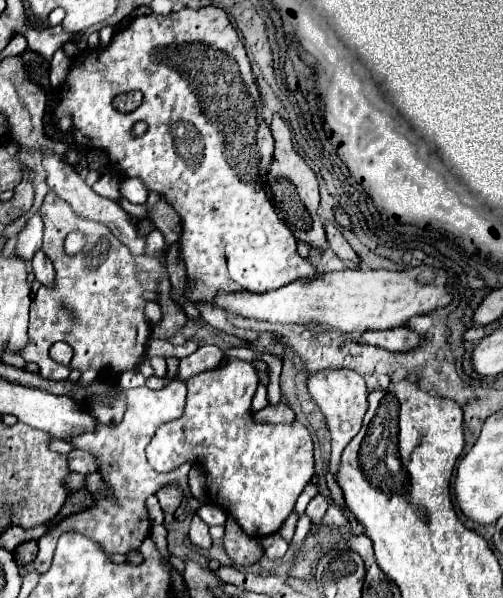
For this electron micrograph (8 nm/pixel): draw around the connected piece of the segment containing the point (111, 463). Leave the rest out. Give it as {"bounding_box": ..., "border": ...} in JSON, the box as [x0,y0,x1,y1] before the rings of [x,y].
{"bounding_box":[34,383,192,575],"border":[[[168,383],[164,389],[148,389],[148,387],[138,387],[138,389],[128,389],[124,391],[126,399],[128,399],[128,409],[124,413],[124,419],[118,427],[110,427],[110,425],[98,425],[98,429],[94,433],[84,433],[80,437],[70,439],[70,443],[76,449],[86,449],[96,457],[100,475],[108,481],[108,485],[114,489],[116,501],[110,501],[104,495],[96,495],[96,507],[86,509],[78,515],[70,515],[66,517],[58,527],[50,529],[44,537],[38,539],[40,551],[34,559],[34,569],[42,575],[50,563],[52,563],[52,555],[56,549],[56,541],[62,533],[66,531],[76,531],[76,533],[84,533],[84,537],[96,541],[102,545],[104,553],[128,553],[140,547],[140,543],[148,537],[150,533],[150,521],[148,521],[148,513],[144,511],[144,501],[146,497],[154,495],[160,487],[168,485],[170,481],[176,481],[182,491],[188,491],[188,471],[192,467],[192,463],[184,463],[174,471],[168,473],[156,473],[156,469],[152,469],[148,465],[146,459],[146,445],[152,441],[156,429],[160,425],[164,425],[166,421],[178,419],[184,413],[184,399],[186,399],[186,385],[180,383]]]}

